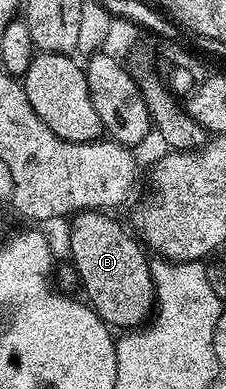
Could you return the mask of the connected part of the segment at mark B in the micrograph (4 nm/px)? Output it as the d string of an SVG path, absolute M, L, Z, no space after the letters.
M84 210L73 215L70 230L70 252L74 266L86 290L85 297L97 315L111 327L129 330L142 326L155 309L156 289L153 286L151 259L139 239L105 211Z

